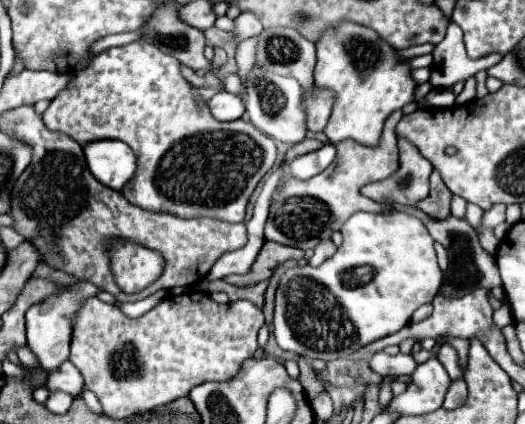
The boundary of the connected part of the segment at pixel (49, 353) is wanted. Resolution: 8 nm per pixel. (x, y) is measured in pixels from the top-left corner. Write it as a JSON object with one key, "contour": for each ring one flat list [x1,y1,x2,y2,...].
{"contour":[[77,281,71,285,65,285,55,297,47,297,45,301,39,301,37,305,31,305,25,313,27,321,27,343,29,349,37,355,41,367,45,371,57,369,67,357,69,357,69,345,71,345,71,329,73,329,73,317,77,317,81,305,97,293,97,287,87,281]]}

